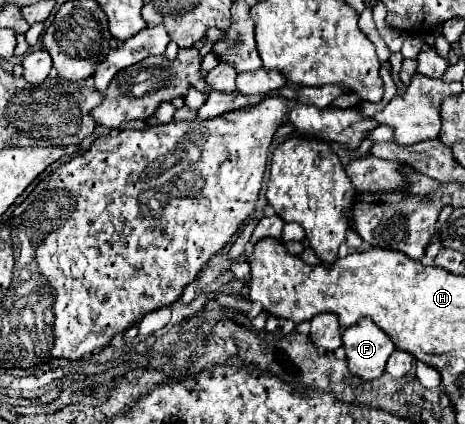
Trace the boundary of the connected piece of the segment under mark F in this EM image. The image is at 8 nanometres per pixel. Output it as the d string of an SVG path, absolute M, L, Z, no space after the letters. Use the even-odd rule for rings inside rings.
M360 319L342 335L348 369L364 381L378 379L384 373L390 353L396 349L390 337L370 319Z

